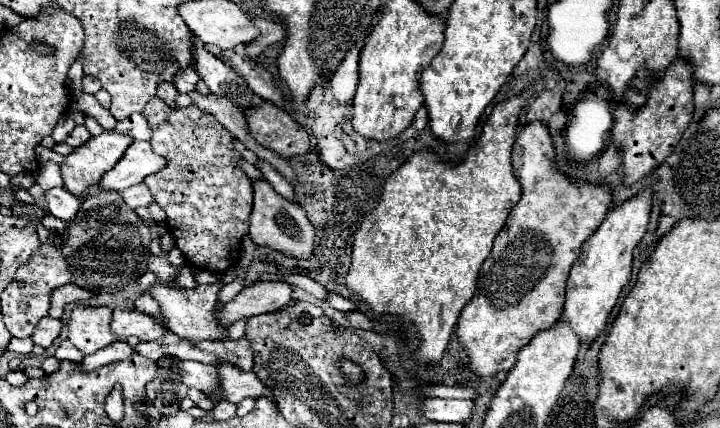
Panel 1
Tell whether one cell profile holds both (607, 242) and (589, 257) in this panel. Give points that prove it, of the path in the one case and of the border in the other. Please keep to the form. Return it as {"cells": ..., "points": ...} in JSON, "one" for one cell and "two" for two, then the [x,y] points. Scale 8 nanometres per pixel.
{"cells":"one","points":[[598,249]]}

